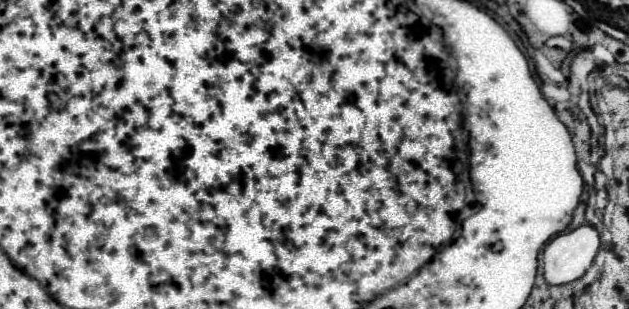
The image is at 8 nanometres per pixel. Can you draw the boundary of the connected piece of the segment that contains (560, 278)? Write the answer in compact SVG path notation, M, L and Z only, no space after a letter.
M583 225L547 243L543 251L543 275L549 285L565 285L581 279L599 249L599 233Z

